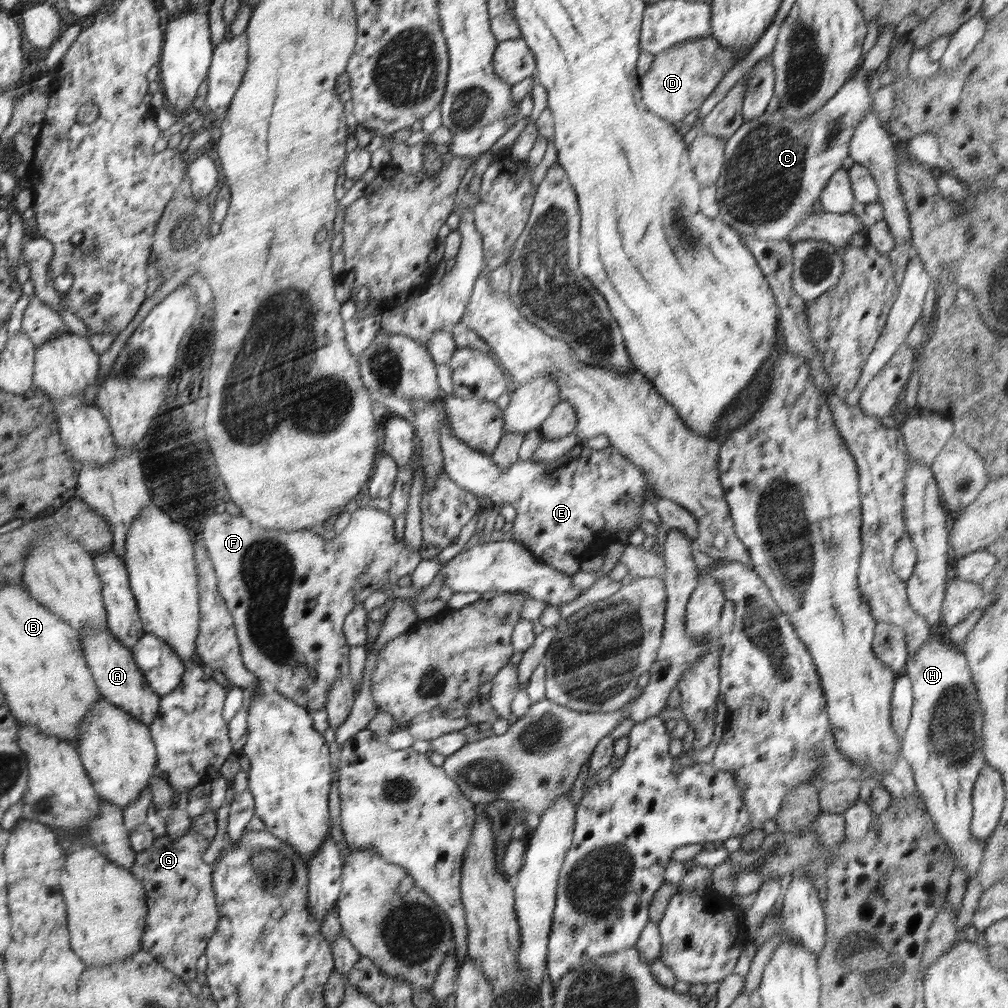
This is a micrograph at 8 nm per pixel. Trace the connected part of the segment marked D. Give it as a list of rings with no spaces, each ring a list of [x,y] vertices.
[[[706,38],[682,42],[660,52],[660,55],[655,56],[651,68],[639,78],[643,106],[654,115],[679,126],[686,115],[700,108],[718,83],[752,48],[746,46],[736,50],[735,55],[730,55],[716,40]]]

